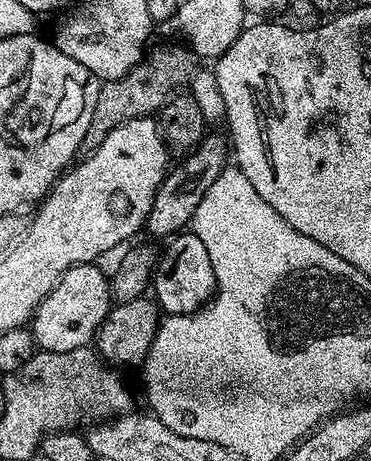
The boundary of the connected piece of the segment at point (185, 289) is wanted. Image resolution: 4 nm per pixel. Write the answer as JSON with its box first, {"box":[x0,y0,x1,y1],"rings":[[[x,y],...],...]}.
{"box":[150,233,216,315],"rings":[[[180,233],[167,240],[168,248],[159,252],[154,268],[154,274],[150,284],[154,292],[154,298],[163,314],[169,315],[192,315],[199,311],[201,307],[207,307],[209,301],[216,293],[216,278],[214,277],[214,267],[210,265],[210,253],[206,253],[206,245],[198,241],[194,233]]]}

